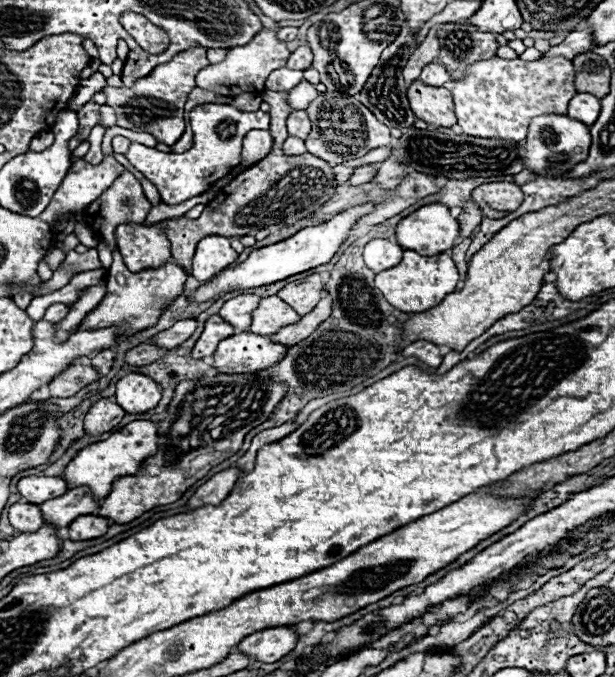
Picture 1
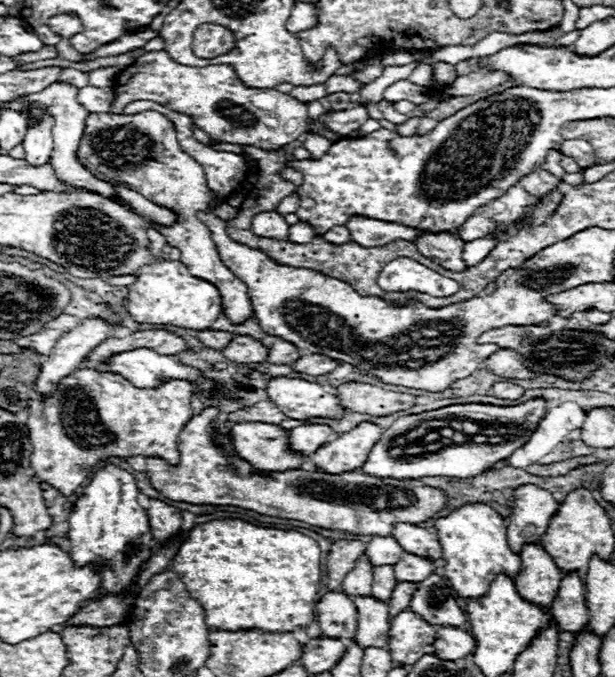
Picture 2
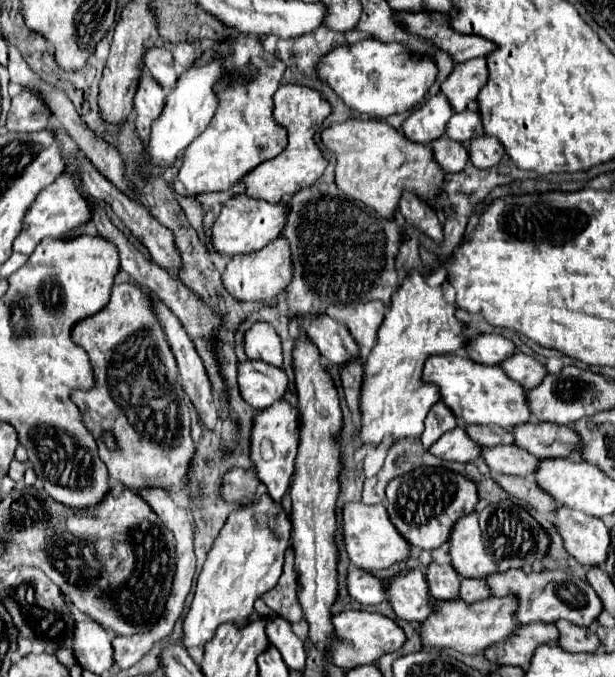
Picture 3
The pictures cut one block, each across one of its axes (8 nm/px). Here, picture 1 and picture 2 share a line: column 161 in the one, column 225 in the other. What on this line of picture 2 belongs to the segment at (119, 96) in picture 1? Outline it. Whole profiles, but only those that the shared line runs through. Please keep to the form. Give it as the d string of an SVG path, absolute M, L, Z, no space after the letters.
M164 50L160 52L146 52L142 54L132 66L124 68L114 84L114 102L110 106L110 112L122 112L126 104L134 102L134 100L152 100L158 102L162 106L168 106L170 110L188 114L194 118L194 124L204 130L206 134L210 134L214 140L218 142L228 142L228 144L242 144L242 146L256 146L260 150L278 150L282 146L286 146L288 142L296 140L302 132L310 132L308 130L308 106L296 98L292 98L290 94L282 94L278 90L260 90L260 88L248 88L244 86L234 68L230 66L206 66L206 68L196 68L196 66L184 66L174 62Z

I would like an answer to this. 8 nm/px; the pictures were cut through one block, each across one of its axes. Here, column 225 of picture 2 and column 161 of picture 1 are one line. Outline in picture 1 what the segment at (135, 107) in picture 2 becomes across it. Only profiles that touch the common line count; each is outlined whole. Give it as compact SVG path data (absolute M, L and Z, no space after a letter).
M202 104L192 110L192 130L194 130L194 146L182 154L164 154L156 148L148 148L144 144L132 142L128 152L124 154L130 164L140 170L160 192L162 202L176 206L194 196L204 194L216 180L224 178L234 166L238 166L238 156L242 150L242 140L246 132L260 128L270 128L270 114L242 112L230 104Z

